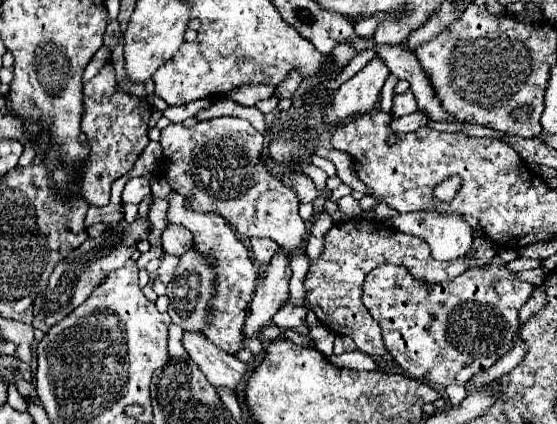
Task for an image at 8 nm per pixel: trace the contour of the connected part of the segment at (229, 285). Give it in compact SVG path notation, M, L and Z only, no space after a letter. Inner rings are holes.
M152 174L150 176L150 188L154 190L154 198L168 198L170 200L168 222L188 228L194 234L194 246L204 256L212 256L218 264L218 278L216 278L218 294L212 300L212 324L204 332L206 338L224 352L234 354L234 352L242 350L244 348L244 344L242 344L242 324L246 320L246 312L250 308L250 300L254 296L256 278L258 278L254 264L248 258L248 250L234 236L232 228L226 224L226 220L220 214L216 214L216 212L194 212L194 210L186 208L182 196L174 194L170 184L166 184L164 178L158 178L158 176Z

